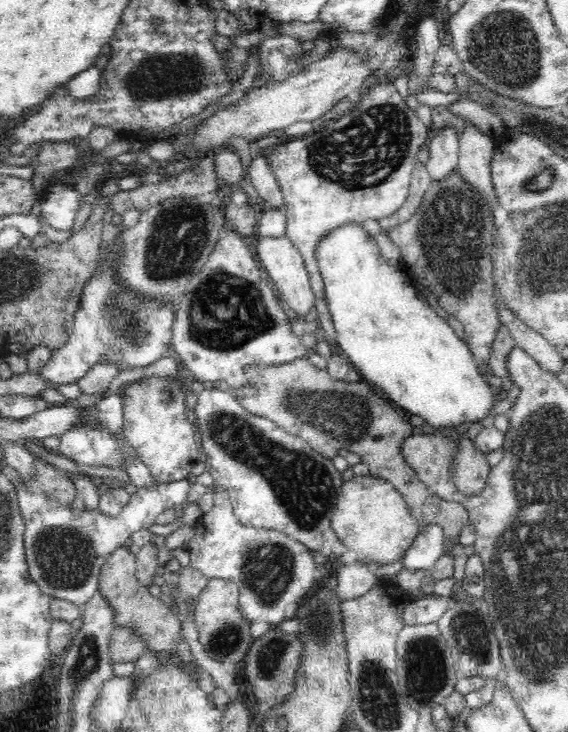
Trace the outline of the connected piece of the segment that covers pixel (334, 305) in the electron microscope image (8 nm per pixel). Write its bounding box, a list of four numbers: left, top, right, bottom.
[316,224,496,430]

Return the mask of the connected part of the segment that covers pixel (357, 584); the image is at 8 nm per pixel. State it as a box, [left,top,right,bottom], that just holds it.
[334,561,379,600]

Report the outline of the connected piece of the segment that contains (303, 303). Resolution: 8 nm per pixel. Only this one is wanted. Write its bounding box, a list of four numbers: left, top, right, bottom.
[256,236,314,317]

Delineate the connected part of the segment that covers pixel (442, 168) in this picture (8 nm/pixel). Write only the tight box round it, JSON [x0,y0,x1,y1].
[426,127,459,181]

